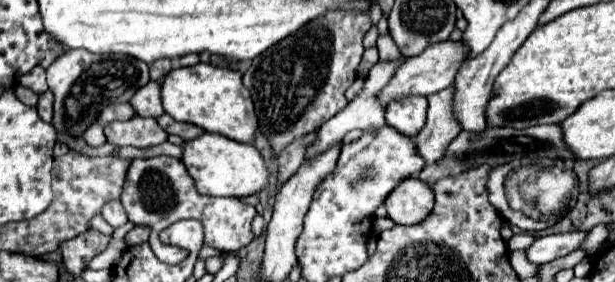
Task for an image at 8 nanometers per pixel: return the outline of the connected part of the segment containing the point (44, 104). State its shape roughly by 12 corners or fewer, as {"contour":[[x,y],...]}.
{"contour":[[53,91],[39,95],[37,111],[43,121],[53,119]]}

